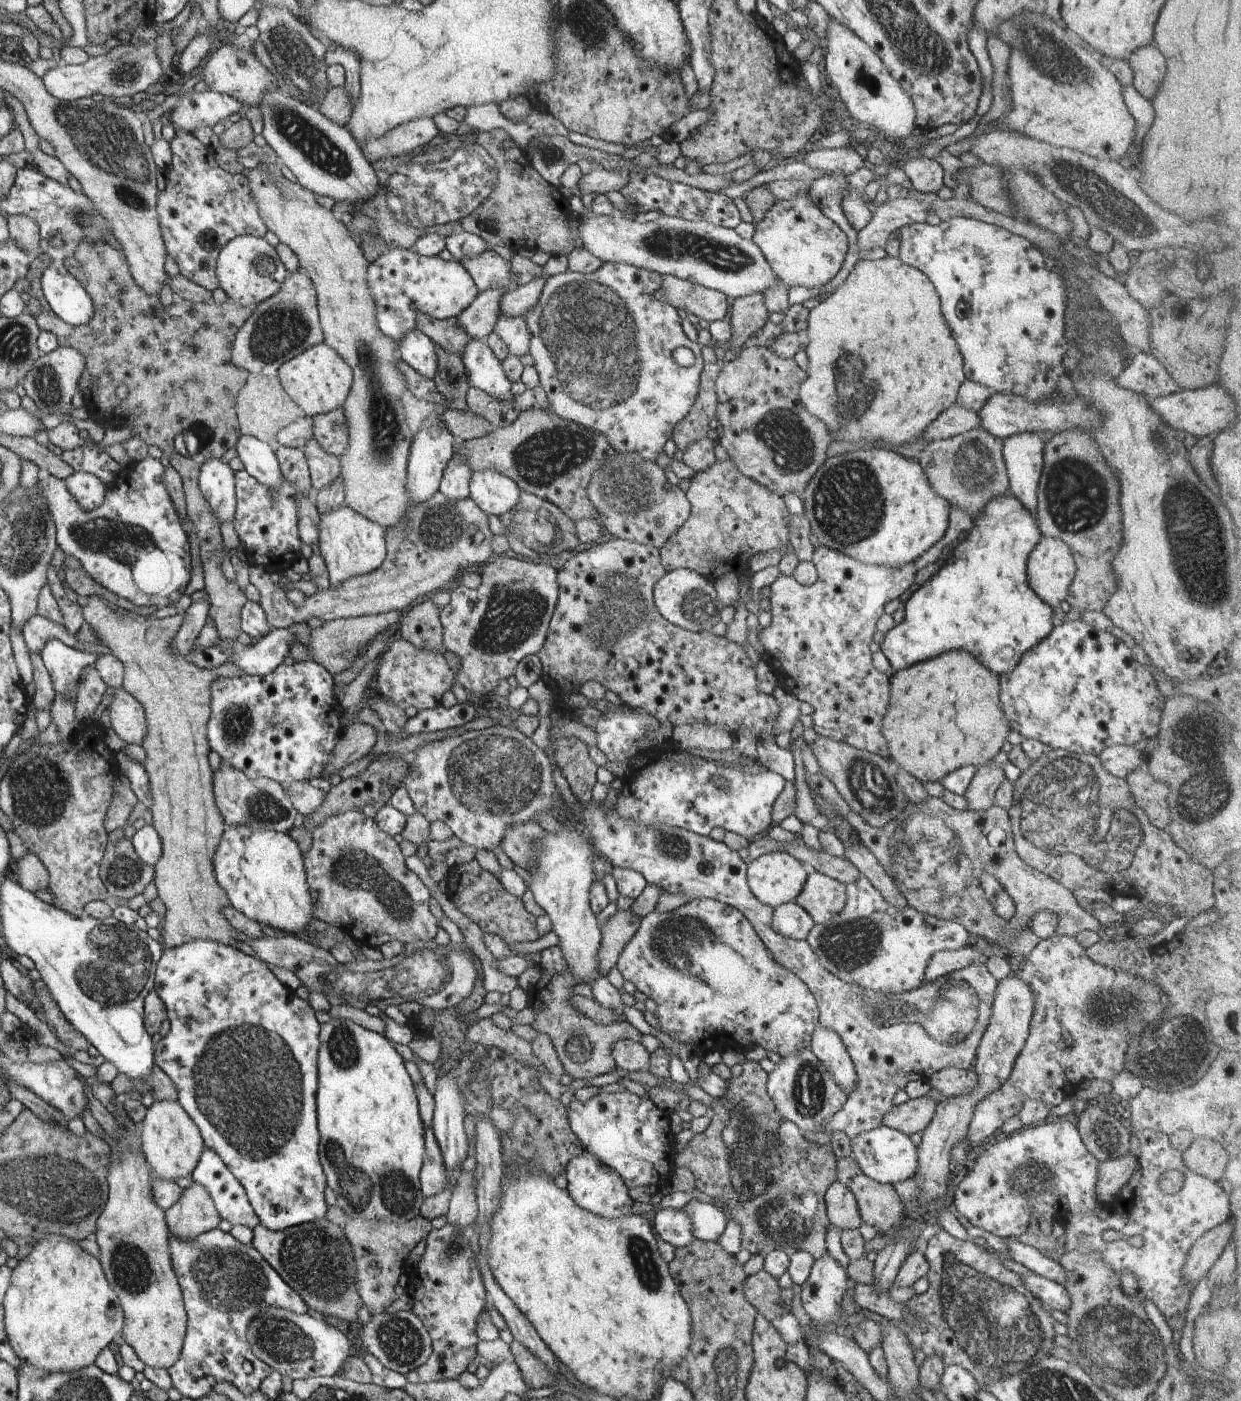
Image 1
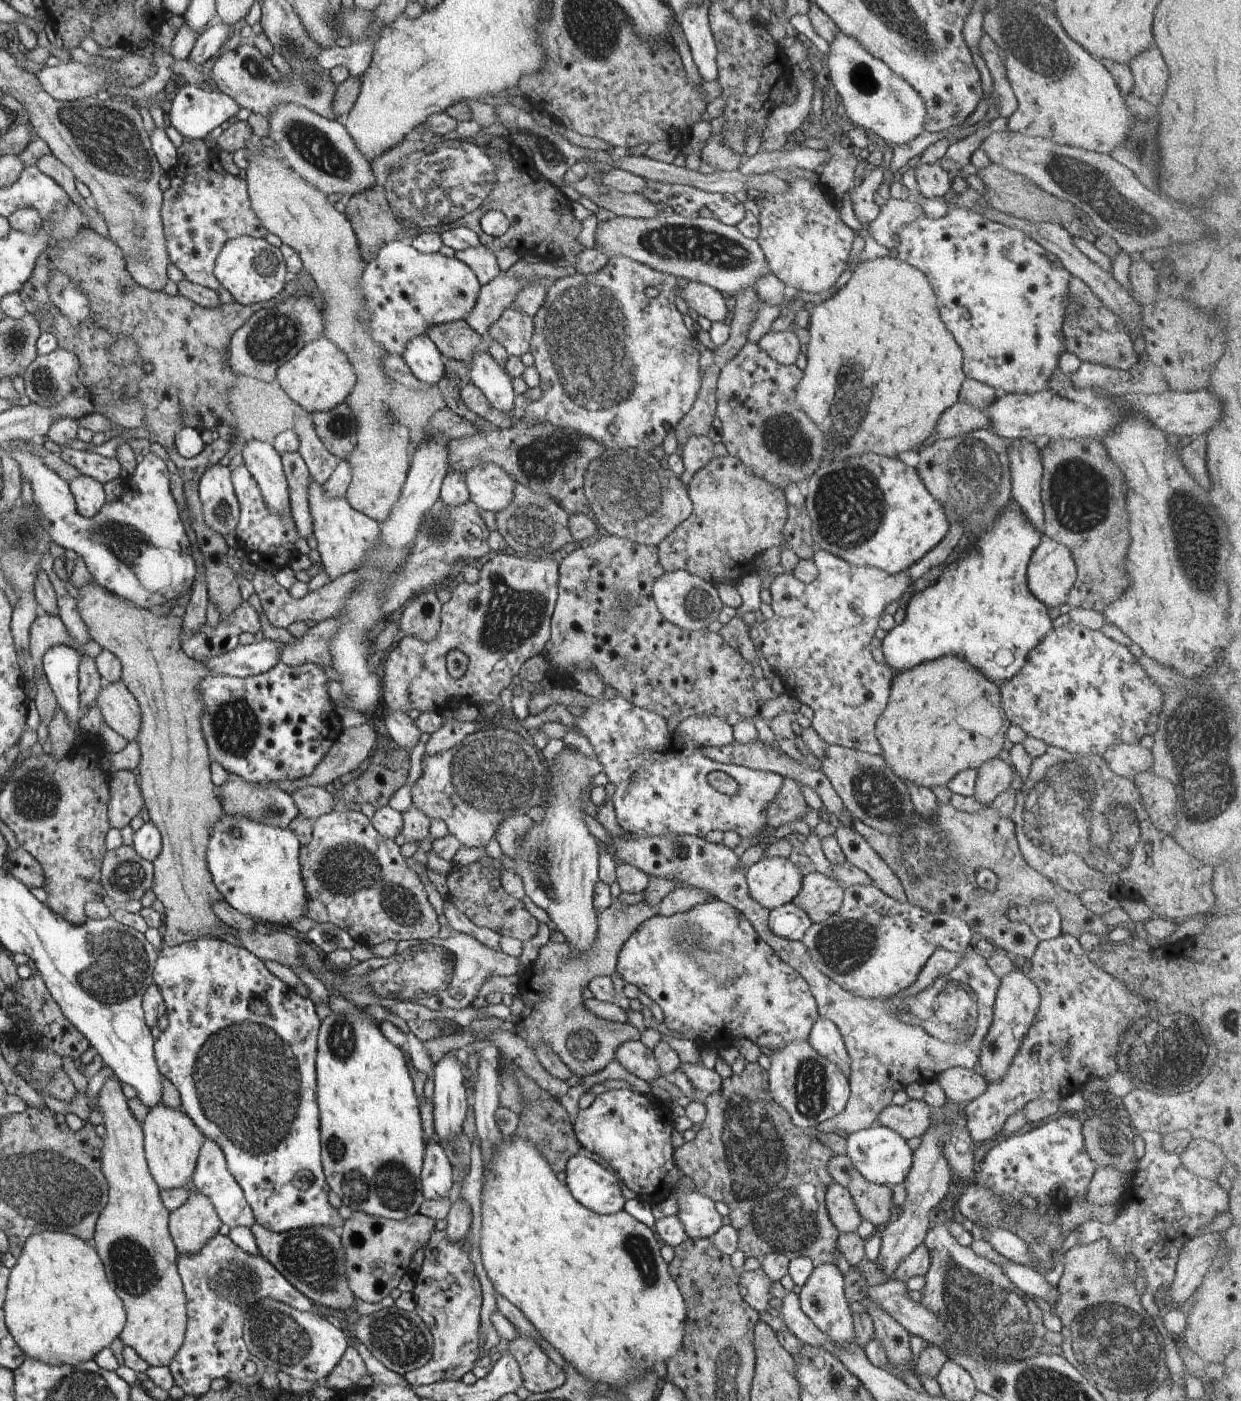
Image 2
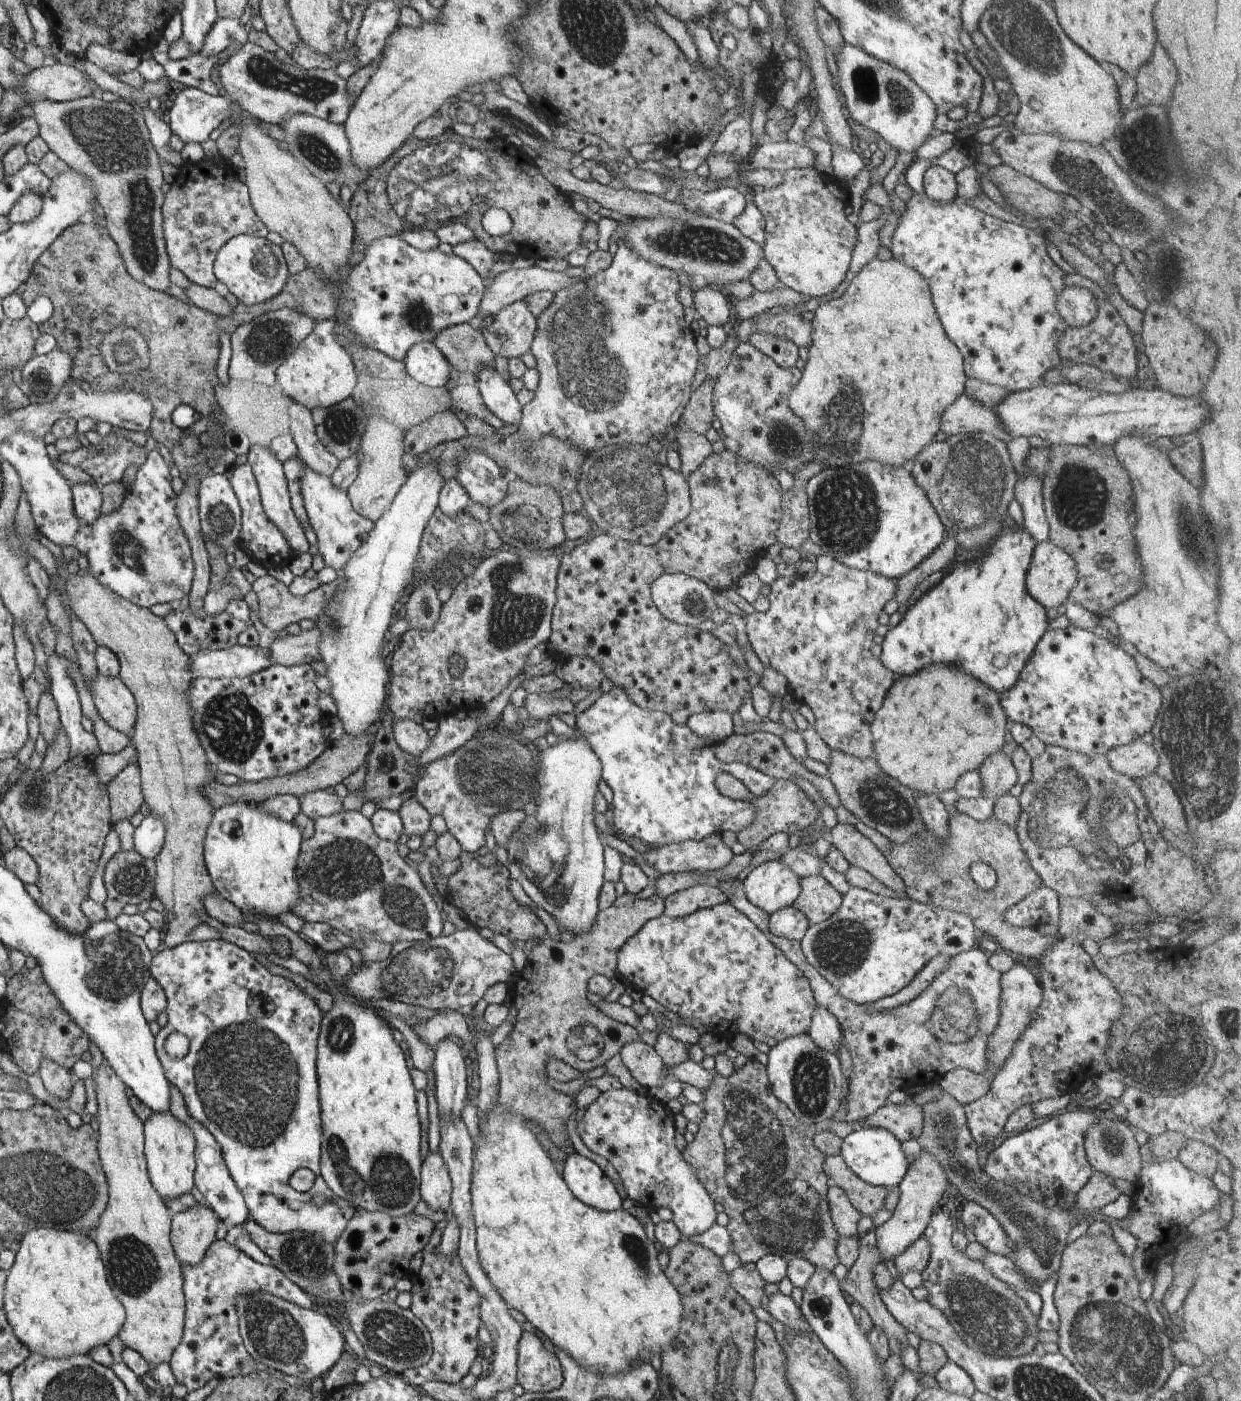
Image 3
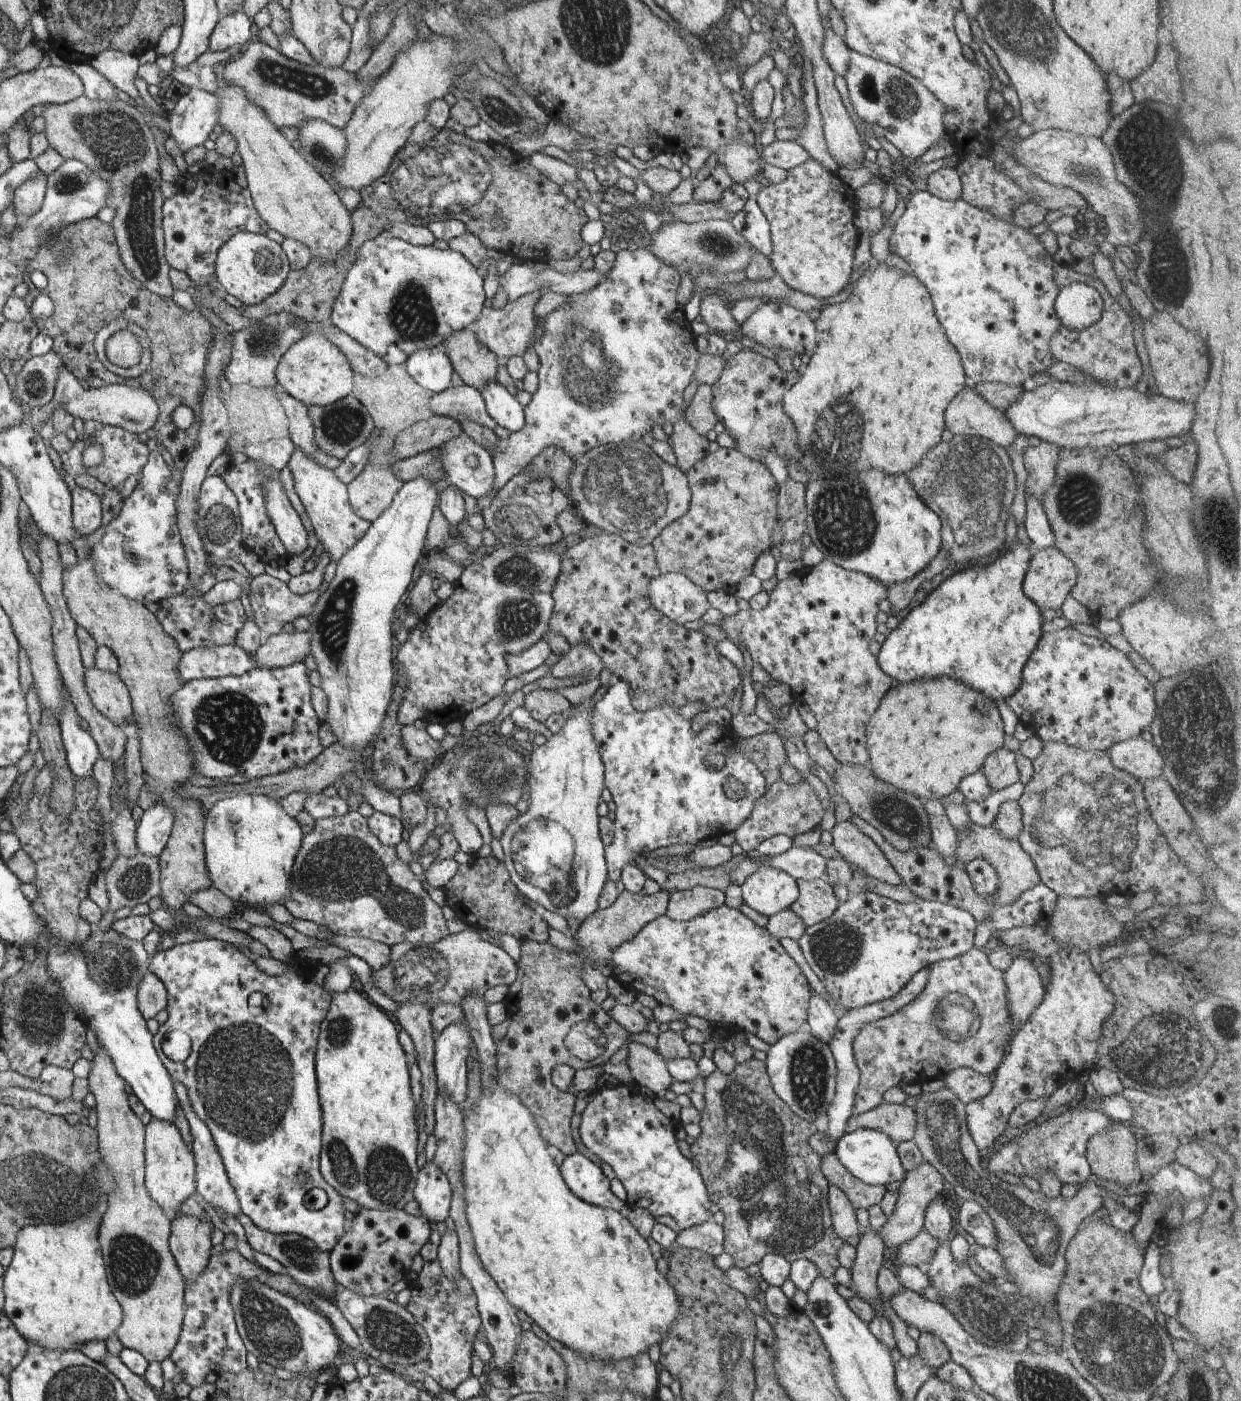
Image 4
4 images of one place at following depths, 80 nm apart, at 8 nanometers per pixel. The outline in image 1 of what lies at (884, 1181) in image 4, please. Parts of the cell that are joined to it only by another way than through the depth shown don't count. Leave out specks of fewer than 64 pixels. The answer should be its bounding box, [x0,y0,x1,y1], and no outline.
[852,1125,918,1184]

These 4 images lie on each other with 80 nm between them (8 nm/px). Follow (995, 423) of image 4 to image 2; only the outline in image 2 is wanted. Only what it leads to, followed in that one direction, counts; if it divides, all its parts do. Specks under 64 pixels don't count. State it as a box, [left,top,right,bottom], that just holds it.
[933,400,991,439]

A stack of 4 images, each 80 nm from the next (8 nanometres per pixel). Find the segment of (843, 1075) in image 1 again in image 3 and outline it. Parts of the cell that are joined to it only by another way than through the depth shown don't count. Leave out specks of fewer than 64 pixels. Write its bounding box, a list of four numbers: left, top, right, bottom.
[808,1004,843,1054]

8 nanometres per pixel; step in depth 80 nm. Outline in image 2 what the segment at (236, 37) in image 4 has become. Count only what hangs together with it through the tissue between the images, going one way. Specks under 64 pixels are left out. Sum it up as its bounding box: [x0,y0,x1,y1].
[188,20,233,65]

